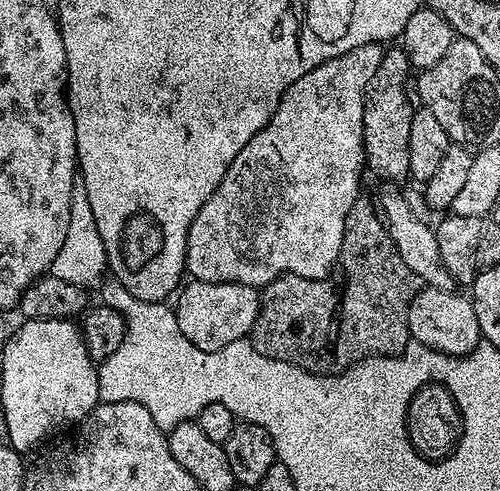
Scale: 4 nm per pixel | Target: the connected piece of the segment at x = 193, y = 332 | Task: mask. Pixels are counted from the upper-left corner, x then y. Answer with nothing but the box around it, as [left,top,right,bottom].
[173,281,259,350]

